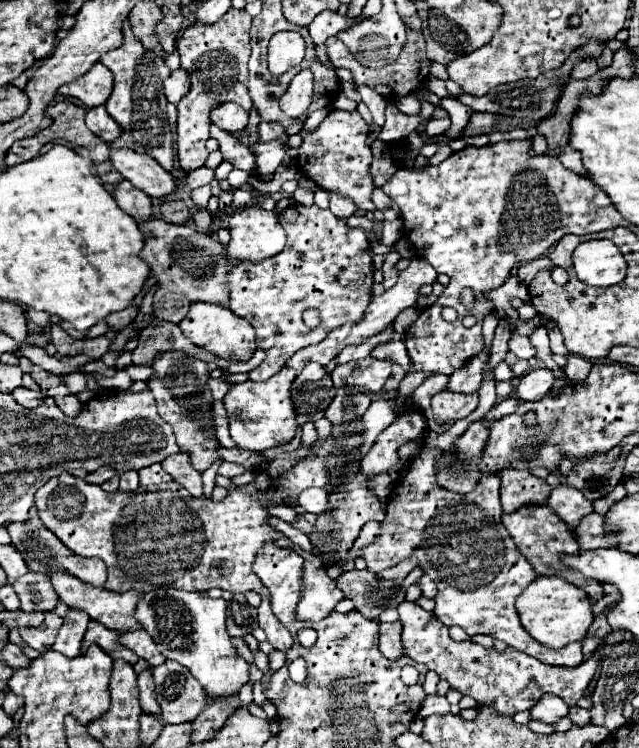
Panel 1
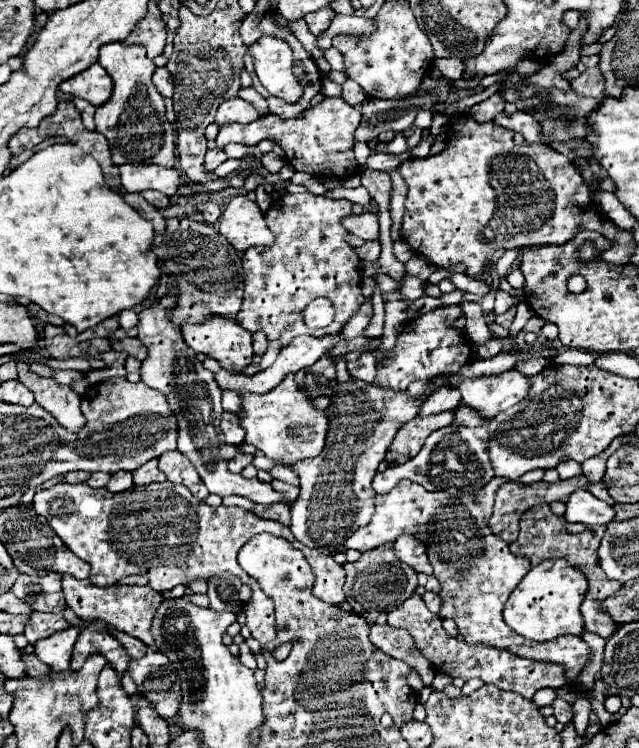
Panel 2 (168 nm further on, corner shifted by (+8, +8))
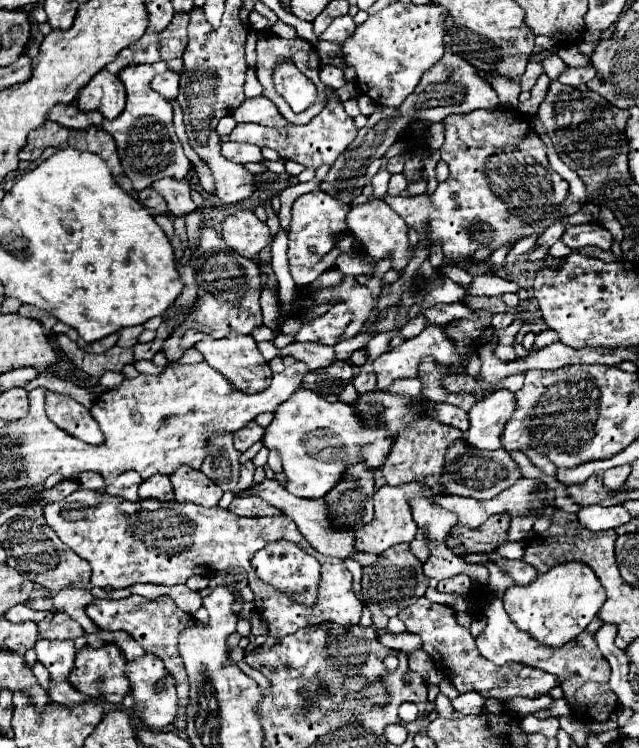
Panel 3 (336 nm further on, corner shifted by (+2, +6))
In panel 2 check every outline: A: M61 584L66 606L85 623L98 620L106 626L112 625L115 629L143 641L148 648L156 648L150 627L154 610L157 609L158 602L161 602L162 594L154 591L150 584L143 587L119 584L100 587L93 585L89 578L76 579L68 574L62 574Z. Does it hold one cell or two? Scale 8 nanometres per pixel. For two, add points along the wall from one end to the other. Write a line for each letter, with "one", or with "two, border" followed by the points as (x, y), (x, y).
A: one

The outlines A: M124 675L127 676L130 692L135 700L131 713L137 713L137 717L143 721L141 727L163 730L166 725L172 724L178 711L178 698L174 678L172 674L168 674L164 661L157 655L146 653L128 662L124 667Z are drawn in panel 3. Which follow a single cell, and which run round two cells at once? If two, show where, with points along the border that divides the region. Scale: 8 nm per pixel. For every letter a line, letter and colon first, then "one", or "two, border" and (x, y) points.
A: one

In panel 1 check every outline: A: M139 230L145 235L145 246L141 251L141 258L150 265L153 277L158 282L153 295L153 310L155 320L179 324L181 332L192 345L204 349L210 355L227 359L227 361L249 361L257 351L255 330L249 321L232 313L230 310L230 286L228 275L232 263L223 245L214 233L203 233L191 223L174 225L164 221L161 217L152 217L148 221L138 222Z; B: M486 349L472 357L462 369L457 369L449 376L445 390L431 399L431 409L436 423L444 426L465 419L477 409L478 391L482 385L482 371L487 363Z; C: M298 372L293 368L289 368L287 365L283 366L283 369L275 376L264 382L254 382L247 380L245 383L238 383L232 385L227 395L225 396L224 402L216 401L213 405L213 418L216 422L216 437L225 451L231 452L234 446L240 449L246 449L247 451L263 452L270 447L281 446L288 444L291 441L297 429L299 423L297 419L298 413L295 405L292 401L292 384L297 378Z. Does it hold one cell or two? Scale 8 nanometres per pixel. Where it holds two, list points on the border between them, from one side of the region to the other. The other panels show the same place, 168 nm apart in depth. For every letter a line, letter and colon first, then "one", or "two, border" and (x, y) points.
A: two, border (229, 308), (208, 301), (195, 301), (177, 323)
B: two, border (444, 390), (461, 392), (477, 393)
C: two, border (224, 402), (223, 406), (228, 419), (229, 435), (235, 445)

